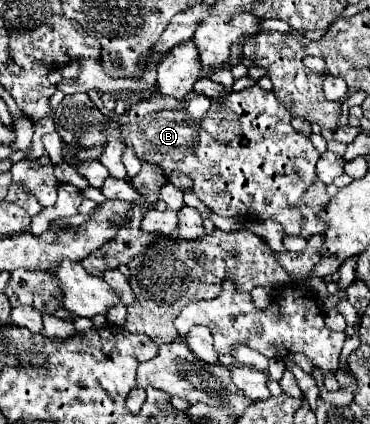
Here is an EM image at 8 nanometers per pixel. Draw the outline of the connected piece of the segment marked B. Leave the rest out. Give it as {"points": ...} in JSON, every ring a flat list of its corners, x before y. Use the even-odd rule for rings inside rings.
{"points":[[251,86,241,92,231,92,221,100,207,98,197,92,191,92,187,100,171,100,169,96,151,94,133,104,125,112,125,116,125,124,121,124,117,116,105,116,105,134,119,138,143,162,161,166,167,172,179,170,187,174,195,182,197,198,215,214,249,220,273,218,283,226,283,232,287,236,303,238,323,234,323,228,327,228,317,216,319,208,323,208,323,204,327,204,329,200,325,184,317,178,315,172,315,164,321,154,315,150,307,136,293,130,291,114,273,96,273,92,267,92,259,86]]}

